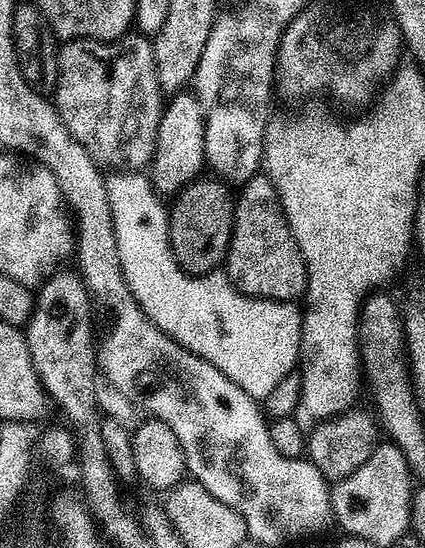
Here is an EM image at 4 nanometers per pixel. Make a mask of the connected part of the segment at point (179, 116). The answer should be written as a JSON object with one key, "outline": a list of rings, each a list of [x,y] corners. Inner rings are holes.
{"outline":[[[179,92],[165,103],[162,119],[158,125],[154,161],[148,167],[148,177],[154,183],[154,189],[159,195],[175,195],[203,173],[206,160],[205,127],[206,117],[193,93]]]}

